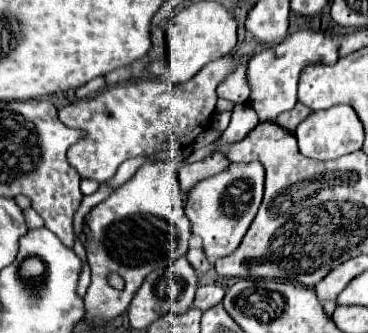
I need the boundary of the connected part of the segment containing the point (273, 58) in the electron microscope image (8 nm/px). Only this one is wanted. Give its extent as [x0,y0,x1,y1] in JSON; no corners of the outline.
[247,29,339,121]

